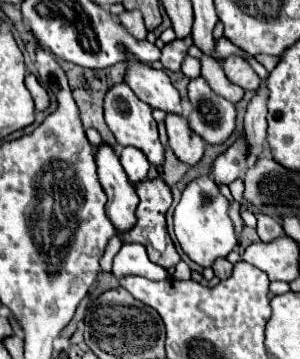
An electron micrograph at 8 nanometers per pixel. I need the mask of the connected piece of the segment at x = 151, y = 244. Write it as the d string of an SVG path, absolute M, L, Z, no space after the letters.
M156 178L156 180L144 180L144 182L136 184L136 192L138 192L138 198L140 198L140 204L138 204L138 210L136 210L138 222L130 232L122 234L120 240L122 242L138 242L138 244L142 244L148 250L148 256L150 256L152 262L156 262L158 266L162 266L166 270L174 268L180 262L180 256L178 256L178 252L176 252L168 232L166 232L166 218L164 218L166 210L172 204L170 188L164 184L164 180Z

